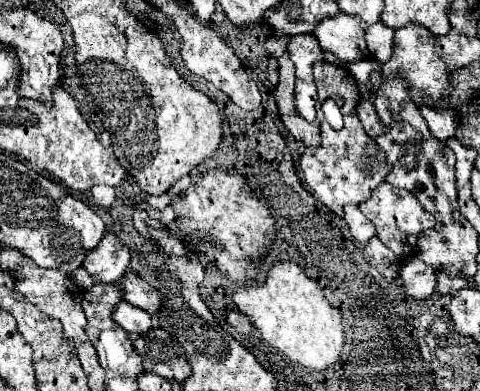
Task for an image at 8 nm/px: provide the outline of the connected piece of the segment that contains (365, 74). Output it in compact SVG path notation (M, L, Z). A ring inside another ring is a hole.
M362 60L362 62L356 62L356 64L348 64L348 70L356 78L356 82L368 82L370 72L372 72L370 64L372 64L372 60Z

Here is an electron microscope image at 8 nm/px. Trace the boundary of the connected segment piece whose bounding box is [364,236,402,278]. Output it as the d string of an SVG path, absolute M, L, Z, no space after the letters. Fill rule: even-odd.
M376 236L364 248L364 256L366 256L366 260L368 260L370 266L374 266L374 268L380 270L380 274L390 276L390 278L398 276L398 270L402 266L400 258L394 252L390 252Z

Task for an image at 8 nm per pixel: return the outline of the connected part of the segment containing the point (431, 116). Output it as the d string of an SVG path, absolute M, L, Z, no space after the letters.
M422 106L420 108L422 116L428 120L428 128L434 136L438 136L440 142L446 142L448 138L454 136L456 132L456 124L458 124L458 116L452 110L434 110L430 106Z

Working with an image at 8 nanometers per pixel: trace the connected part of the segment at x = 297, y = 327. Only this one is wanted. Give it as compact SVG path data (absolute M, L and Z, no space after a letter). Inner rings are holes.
M280 262L268 272L264 284L236 288L234 304L247 316L262 338L286 354L292 362L322 372L340 362L344 346L344 326L338 310L330 306L318 284L294 262Z

